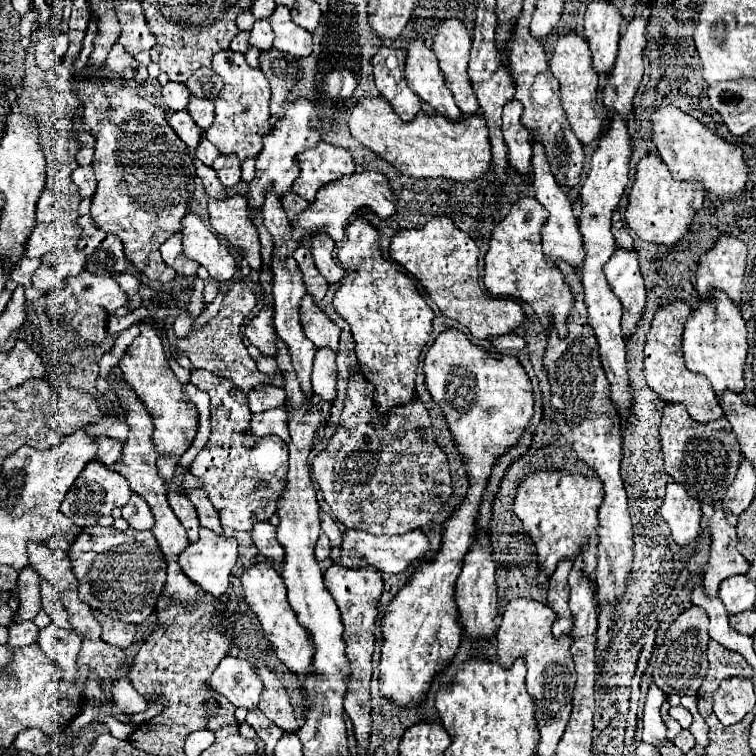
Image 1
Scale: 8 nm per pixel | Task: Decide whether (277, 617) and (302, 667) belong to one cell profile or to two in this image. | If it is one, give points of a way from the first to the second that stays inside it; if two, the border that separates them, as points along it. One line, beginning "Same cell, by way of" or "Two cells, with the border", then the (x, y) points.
Same cell, by way of (288, 650)

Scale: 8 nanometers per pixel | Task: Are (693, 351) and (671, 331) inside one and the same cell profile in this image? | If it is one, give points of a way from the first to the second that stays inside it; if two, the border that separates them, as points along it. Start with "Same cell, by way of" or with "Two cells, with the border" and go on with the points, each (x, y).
Two cells, with the border (693, 310), (692, 314), (689, 314), (688, 321), (685, 322), (684, 334), (682, 335), (685, 366), (688, 368), (688, 371), (706, 377), (712, 386)

